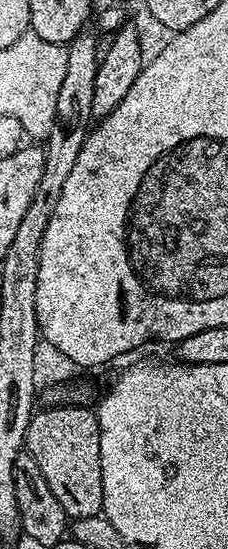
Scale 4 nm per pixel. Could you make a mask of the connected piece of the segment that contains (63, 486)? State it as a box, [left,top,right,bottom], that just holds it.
[25,405,104,520]

